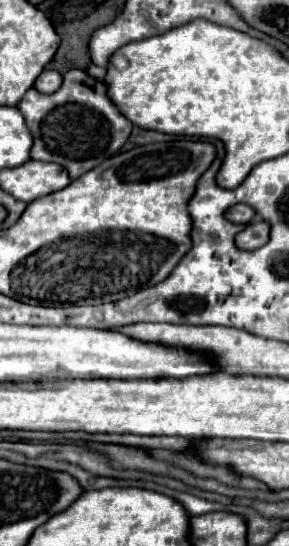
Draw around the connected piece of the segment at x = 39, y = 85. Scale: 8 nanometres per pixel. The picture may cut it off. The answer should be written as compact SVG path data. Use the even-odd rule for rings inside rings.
M42 71L34 83L34 89L40 93L54 93L62 83L62 75L58 71Z

